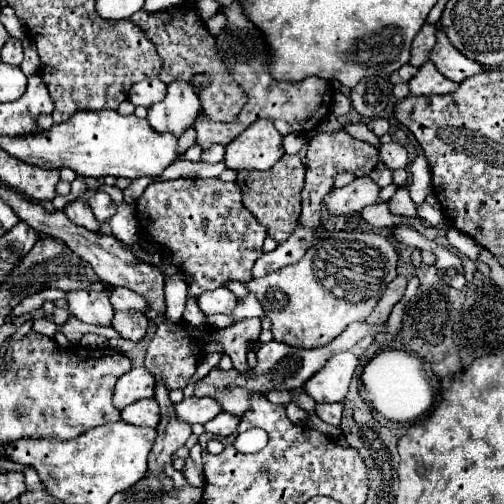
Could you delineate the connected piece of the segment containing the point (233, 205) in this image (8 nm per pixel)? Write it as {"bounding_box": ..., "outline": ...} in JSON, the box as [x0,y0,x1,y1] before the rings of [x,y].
{"bounding_box":[137,179,267,297],"outline":[[[173,179],[157,181],[145,189],[137,201],[137,217],[141,231],[151,233],[151,239],[171,251],[173,263],[193,277],[189,283],[189,295],[199,297],[203,291],[217,289],[231,279],[249,281],[253,263],[263,255],[261,247],[267,237],[265,229],[253,219],[253,215],[241,203],[241,191],[237,183],[223,183],[219,179]]]}

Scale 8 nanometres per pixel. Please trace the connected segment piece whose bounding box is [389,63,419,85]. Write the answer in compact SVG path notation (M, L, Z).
M403 65L399 71L395 71L391 77L389 77L389 81L393 83L393 85L397 85L397 83L407 83L415 73L417 73L419 69L417 67L413 67L413 65Z

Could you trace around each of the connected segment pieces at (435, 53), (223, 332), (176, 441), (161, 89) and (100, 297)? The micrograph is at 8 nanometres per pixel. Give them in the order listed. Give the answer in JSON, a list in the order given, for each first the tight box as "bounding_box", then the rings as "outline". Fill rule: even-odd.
[{"bounding_box":[429,29,483,83],"outline":[[[437,29],[437,43],[435,43],[429,59],[433,61],[433,65],[437,67],[437,71],[441,75],[445,75],[449,81],[455,81],[455,83],[461,83],[463,79],[467,79],[483,69],[479,63],[473,63],[471,59],[461,55],[449,43],[445,31],[441,31],[441,29]]]},{"bounding_box":[203,319,261,375],"outline":[[[243,319],[241,323],[235,323],[227,329],[219,329],[219,331],[209,331],[203,335],[203,341],[217,341],[223,345],[225,355],[231,357],[233,367],[245,375],[251,375],[251,369],[245,361],[247,351],[251,349],[251,345],[257,343],[261,333],[261,321],[259,319]]]},{"bounding_box":[149,381,191,473],"outline":[[[157,381],[155,385],[155,399],[161,407],[161,415],[163,415],[163,421],[159,423],[157,427],[157,439],[153,443],[153,449],[149,453],[149,469],[153,473],[159,473],[163,471],[163,467],[167,463],[173,463],[173,453],[185,445],[185,441],[189,439],[191,435],[191,425],[177,419],[175,411],[173,411],[173,403],[169,399],[169,389],[165,387],[165,383]]]},{"bounding_box":[129,79,167,109],"outline":[[[145,79],[131,87],[129,101],[133,105],[141,105],[141,107],[149,109],[153,103],[165,99],[165,91],[167,91],[167,85],[161,83],[159,79]]]},{"bounding_box":[65,291,113,325],"outline":[[[67,291],[65,297],[69,311],[81,319],[83,323],[91,325],[111,325],[113,319],[113,305],[109,303],[107,293],[97,293],[97,291]]]}]

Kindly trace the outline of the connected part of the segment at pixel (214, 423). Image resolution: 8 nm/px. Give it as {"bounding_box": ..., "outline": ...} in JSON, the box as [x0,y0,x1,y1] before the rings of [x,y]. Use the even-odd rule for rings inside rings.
{"bounding_box":[205,413,239,437],"outline":[[[219,413],[215,419],[205,423],[205,431],[219,435],[219,437],[233,435],[237,431],[237,427],[239,427],[239,417],[229,415],[229,413]]]}

